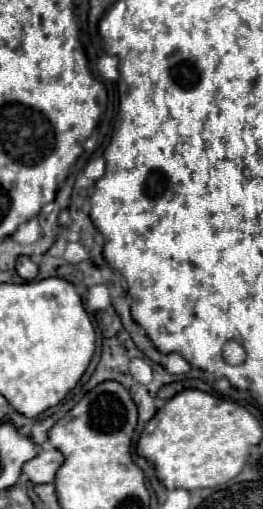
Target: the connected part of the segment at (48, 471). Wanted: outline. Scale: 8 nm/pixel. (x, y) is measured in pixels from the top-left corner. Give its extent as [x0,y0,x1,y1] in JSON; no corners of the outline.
[24,449,64,483]

